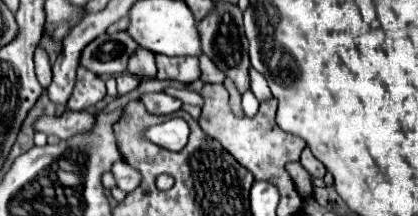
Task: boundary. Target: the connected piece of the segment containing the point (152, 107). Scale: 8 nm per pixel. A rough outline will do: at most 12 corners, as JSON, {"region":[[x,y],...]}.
{"region":[[147,93],[141,101],[149,113],[175,113],[183,105],[167,93]]}

